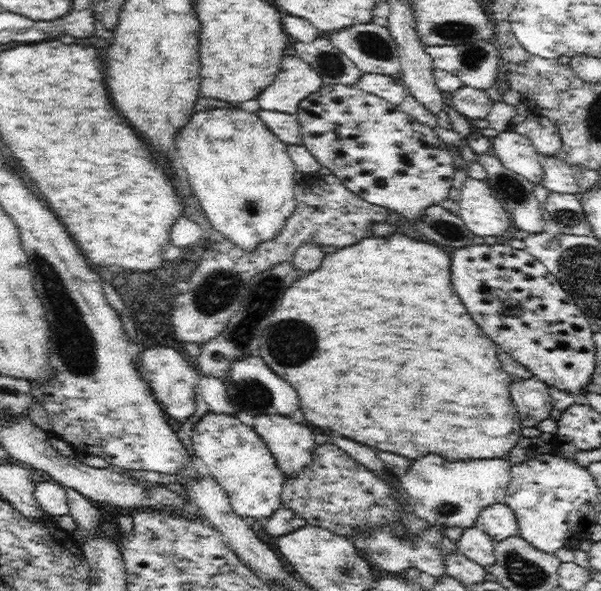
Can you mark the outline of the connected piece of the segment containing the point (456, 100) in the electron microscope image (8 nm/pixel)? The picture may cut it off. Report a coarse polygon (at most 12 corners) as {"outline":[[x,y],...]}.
{"outline":[[463,85],[449,104],[474,121],[487,117],[493,100]]}

